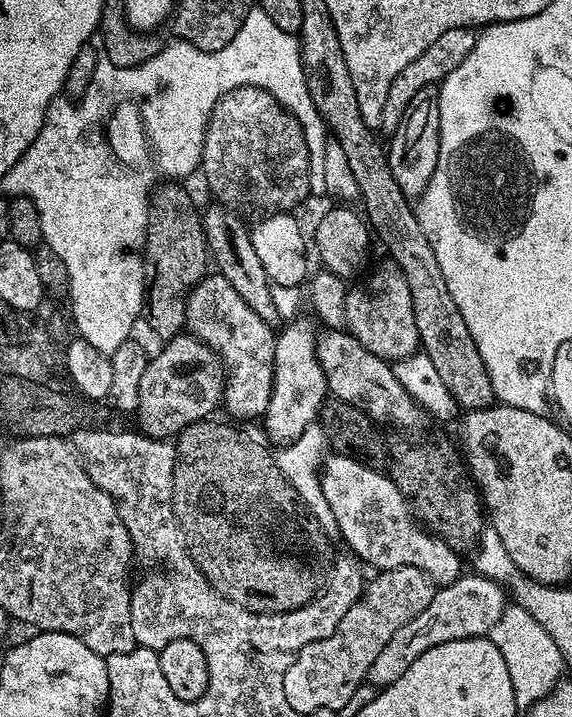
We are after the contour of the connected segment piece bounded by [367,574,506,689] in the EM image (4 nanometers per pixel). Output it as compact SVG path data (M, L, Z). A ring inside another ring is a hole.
M461 574L455 582L437 590L430 606L426 606L422 614L410 618L402 630L394 633L394 638L386 642L386 647L379 652L378 658L374 658L374 666L370 666L367 679L369 685L376 684L377 689L390 687L398 682L398 678L402 678L402 674L406 674L406 670L410 670L414 662L418 662L418 658L422 658L422 654L426 654L426 650L442 642L478 638L491 633L494 622L498 622L504 613L506 589L490 578L479 574L471 575Z

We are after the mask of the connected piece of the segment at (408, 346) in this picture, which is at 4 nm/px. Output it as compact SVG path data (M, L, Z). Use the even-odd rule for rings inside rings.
M385 262L357 288L349 287L345 294L345 312L347 331L375 356L395 362L418 352L420 335L414 322L414 302L410 302L410 286L406 286L406 278L397 264Z

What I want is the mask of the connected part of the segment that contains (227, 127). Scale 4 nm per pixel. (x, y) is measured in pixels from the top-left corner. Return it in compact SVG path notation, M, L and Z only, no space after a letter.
M239 88L216 103L206 130L203 172L213 197L233 210L292 210L310 196L308 151L300 123L264 88Z

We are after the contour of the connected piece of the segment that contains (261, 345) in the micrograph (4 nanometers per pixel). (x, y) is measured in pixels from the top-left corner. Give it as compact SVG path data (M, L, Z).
M218 274L203 276L198 286L194 286L186 302L184 323L191 335L206 342L206 346L220 355L226 373L223 411L228 411L233 416L233 421L263 417L270 406L270 394L274 386L274 346L277 333L273 325L258 318L258 314L246 304L238 290L234 290L234 286L230 286L230 282Z

